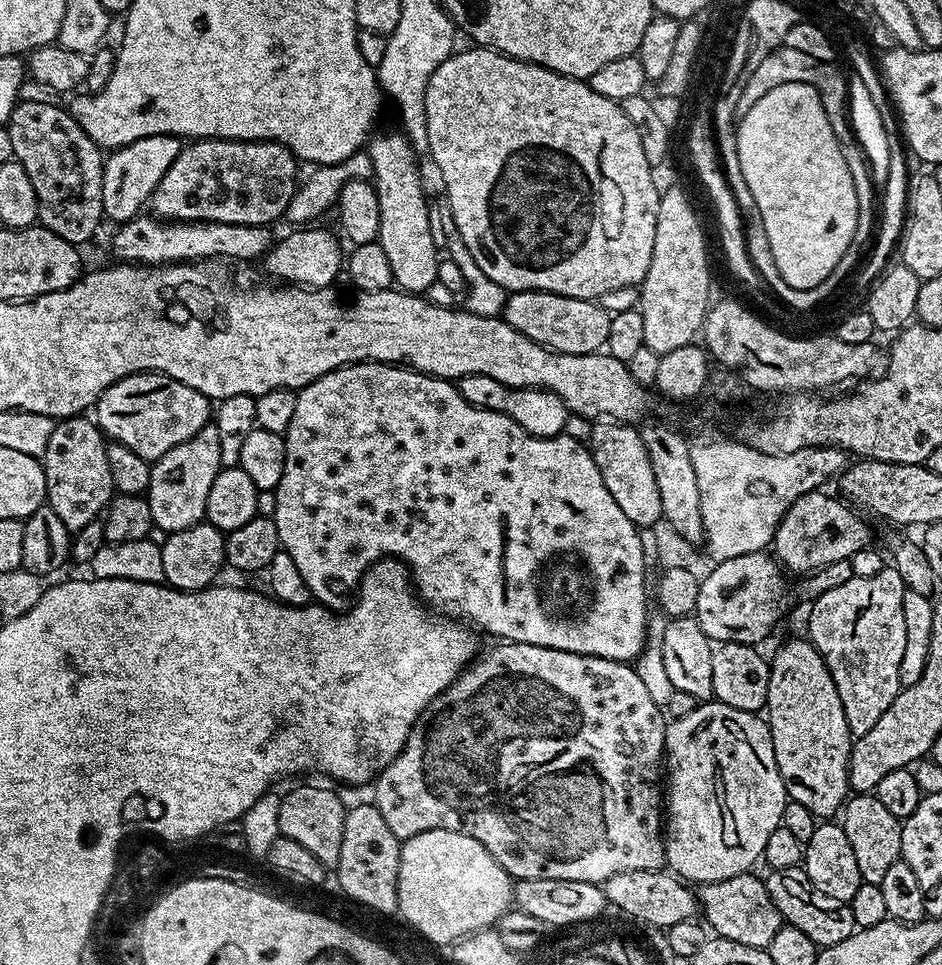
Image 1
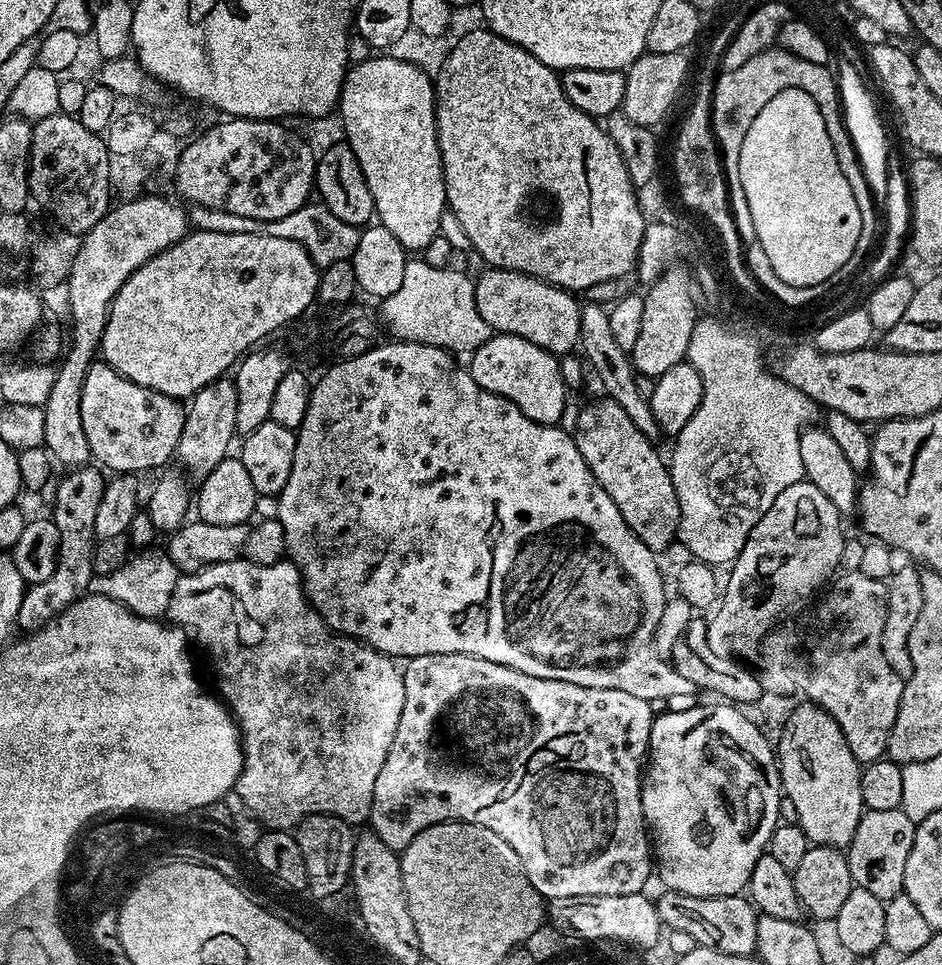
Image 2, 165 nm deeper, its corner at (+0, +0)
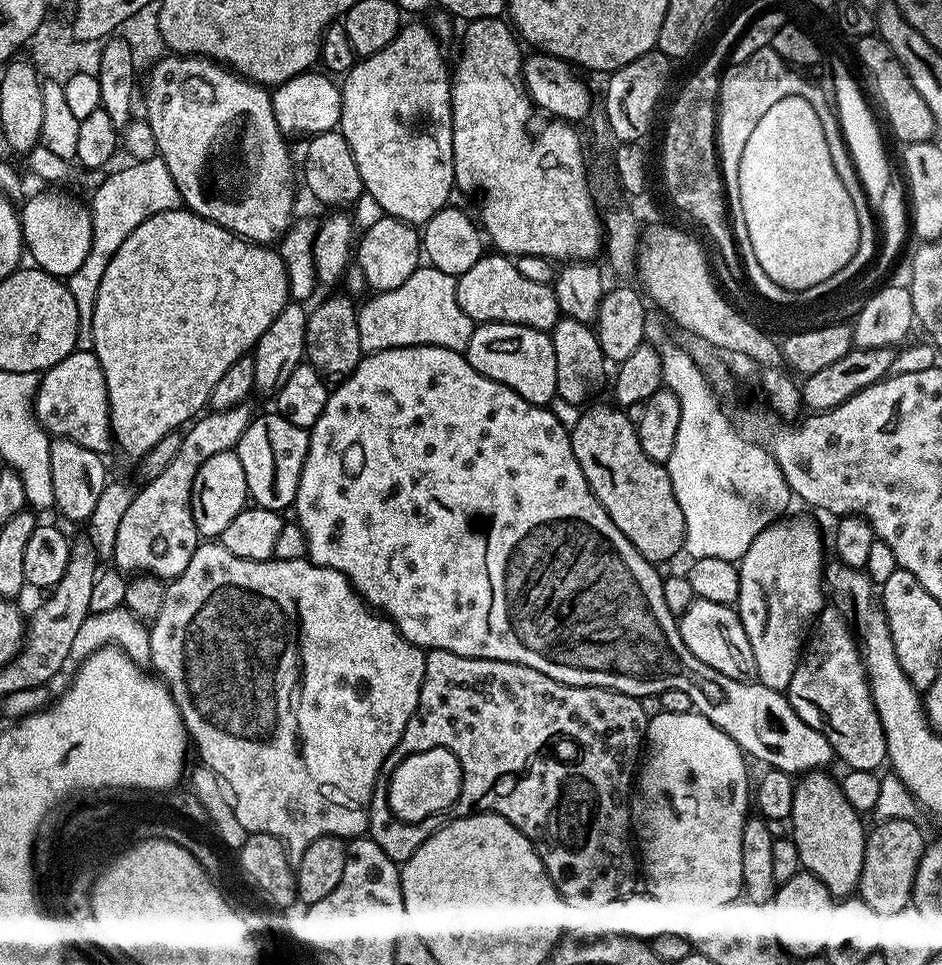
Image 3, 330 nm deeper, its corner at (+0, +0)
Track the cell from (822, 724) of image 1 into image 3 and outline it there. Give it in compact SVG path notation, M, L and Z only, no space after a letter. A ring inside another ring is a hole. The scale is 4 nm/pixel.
M824 770L803 773L796 780L790 839L798 846L803 871L812 872L837 898L848 898L860 887L866 827L861 813L850 806L841 781Z

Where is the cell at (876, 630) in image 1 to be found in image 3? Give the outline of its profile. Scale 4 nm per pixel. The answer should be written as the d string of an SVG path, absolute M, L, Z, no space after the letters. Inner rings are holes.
M826 606L816 617L786 695L798 718L821 732L830 742L833 753L839 759L841 756L849 769L876 772L885 767L888 758L886 734L872 701L862 648L838 609Z

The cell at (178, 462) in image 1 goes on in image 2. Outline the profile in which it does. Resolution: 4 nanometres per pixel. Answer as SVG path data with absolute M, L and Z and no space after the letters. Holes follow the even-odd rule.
M221 378L210 382L206 386L202 386L202 390L198 390L186 404L184 414L184 425L182 426L182 438L178 438L178 446L176 447L175 459L180 460L179 467L186 473L187 479L192 482L205 480L210 474L210 470L214 470L214 466L218 466L218 462L229 459L230 452L228 447L231 446L232 440L237 439L236 419L238 418L238 390L236 389L235 379Z

